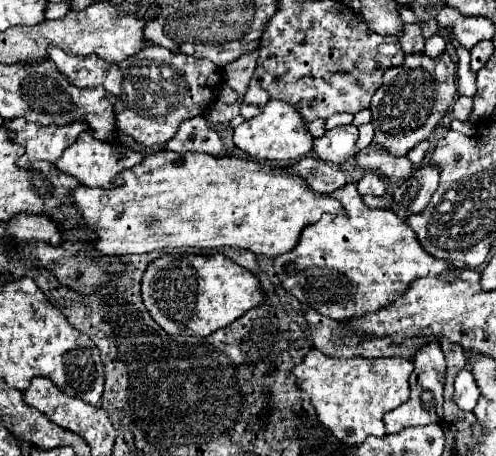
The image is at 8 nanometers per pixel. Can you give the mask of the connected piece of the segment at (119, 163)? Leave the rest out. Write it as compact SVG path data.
M87 129L85 133L79 135L79 141L75 141L75 145L71 145L69 149L65 149L63 157L55 163L59 165L59 169L67 175L73 175L81 185L85 187L103 187L103 189L111 189L111 187L119 187L123 183L123 179L119 177L119 173L123 169L129 169L133 165L139 165L143 161L143 153L133 151L121 143L113 143L113 141L99 141L93 137L91 129Z

